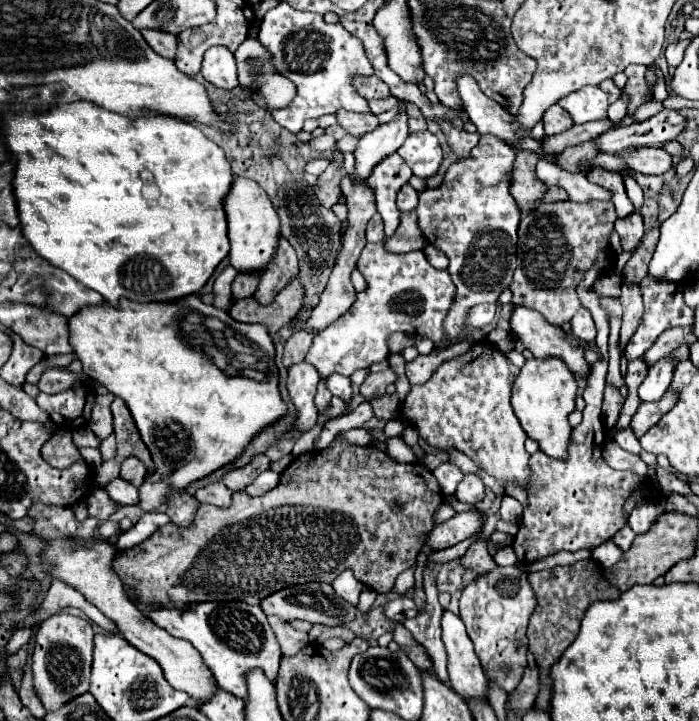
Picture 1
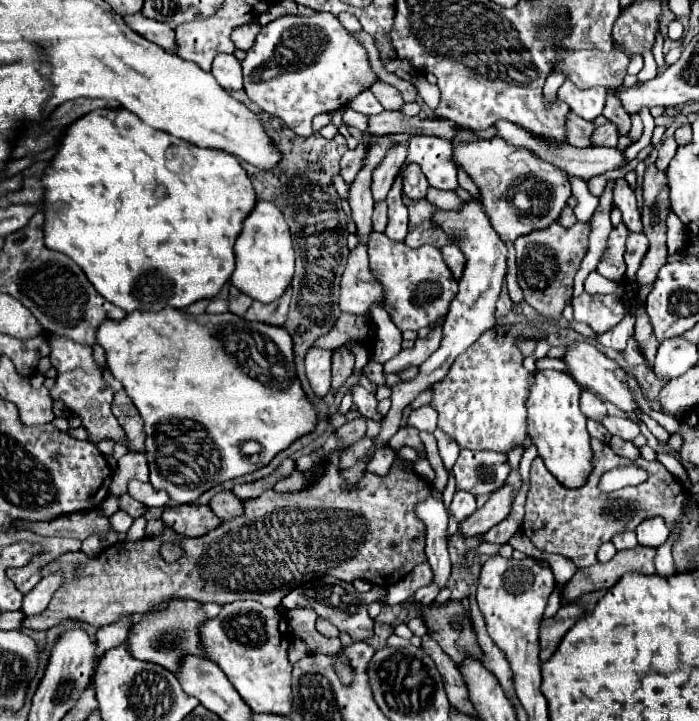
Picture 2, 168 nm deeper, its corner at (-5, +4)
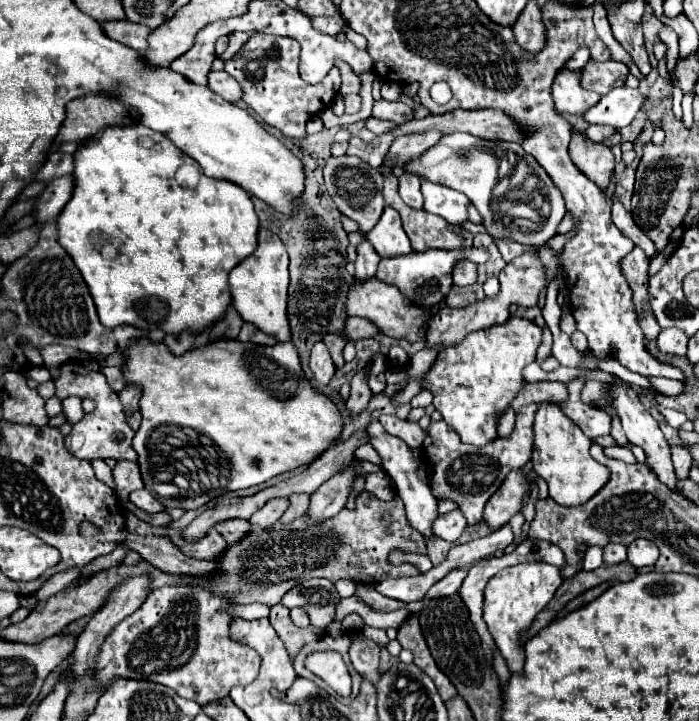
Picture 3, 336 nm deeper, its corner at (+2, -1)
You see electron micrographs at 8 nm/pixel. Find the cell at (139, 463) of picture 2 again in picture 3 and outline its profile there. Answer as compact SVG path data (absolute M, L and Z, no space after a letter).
M117 461L113 467L113 483L115 483L115 495L117 499L127 505L129 493L135 489L143 489L139 465L133 461Z

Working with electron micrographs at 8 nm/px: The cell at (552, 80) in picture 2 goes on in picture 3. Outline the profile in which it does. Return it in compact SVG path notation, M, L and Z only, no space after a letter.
M581 46L566 63L566 68L570 71L578 71L585 66L589 59L589 50L585 46Z

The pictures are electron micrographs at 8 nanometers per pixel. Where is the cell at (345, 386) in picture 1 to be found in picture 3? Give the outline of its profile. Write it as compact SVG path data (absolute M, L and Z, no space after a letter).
M371 419L371 421L367 423L365 431L367 431L367 435L369 435L369 443L375 447L375 451L377 451L379 457L381 457L381 467L389 473L389 477L391 477L393 483L395 483L397 495L399 495L399 497L403 499L403 503L405 503L405 513L407 513L409 525L411 525L415 531L419 531L425 539L433 539L435 535L433 535L431 527L433 527L433 521L439 517L439 513L437 513L437 499L435 499L435 495L431 493L431 487L429 487L427 483L423 483L423 481L415 475L415 471L417 471L419 465L413 461L413 455L411 455L409 445L407 445L403 439L399 439L399 437L395 437L395 435L389 435L377 419Z

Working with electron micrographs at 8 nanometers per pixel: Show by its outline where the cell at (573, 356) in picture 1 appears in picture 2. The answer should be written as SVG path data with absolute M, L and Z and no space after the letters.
M576 342L576 344L570 344L568 346L568 352L564 356L564 362L568 366L568 374L580 382L580 384L586 384L590 388L590 392L594 392L596 396L600 396L602 400L606 402L612 402L614 406L618 406L622 412L626 412L626 416L640 424L640 408L630 392L630 386L628 386L628 372L624 368L620 368L614 360L610 360L608 356L604 356L594 344L588 344L588 342Z

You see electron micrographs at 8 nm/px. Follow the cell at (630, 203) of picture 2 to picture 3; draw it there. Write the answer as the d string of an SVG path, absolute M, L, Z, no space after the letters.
M613 195L611 213L613 213L613 221L615 221L615 225L619 227L619 231L621 231L627 239L631 239L637 247L641 247L641 249L647 253L647 257L653 257L653 255L655 255L655 245L651 243L651 239L647 239L647 235L643 235L643 231L639 231L639 227L637 227L635 221L633 221L633 217L625 211L625 207L623 207L623 203L619 201L617 195Z

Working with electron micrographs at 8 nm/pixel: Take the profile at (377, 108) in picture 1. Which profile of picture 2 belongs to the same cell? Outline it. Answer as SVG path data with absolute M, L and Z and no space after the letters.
M364 90L364 92L358 94L354 100L350 100L348 108L356 110L356 112L360 112L360 114L366 114L366 116L374 116L374 114L380 114L380 112L384 110L370 90Z

